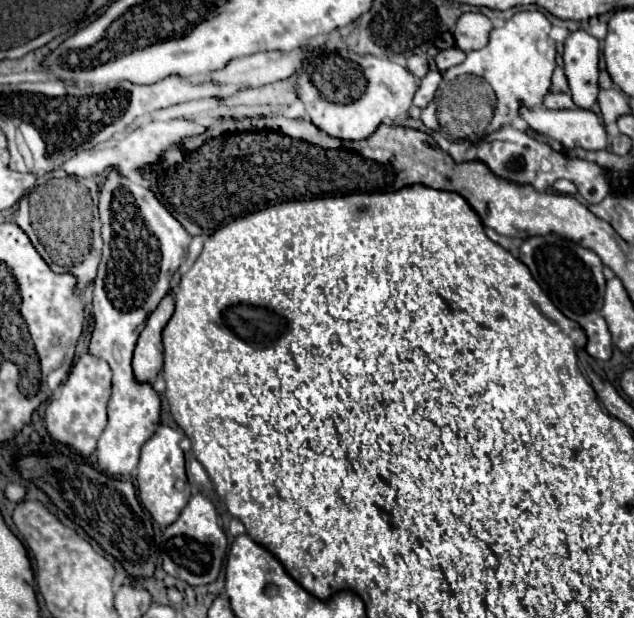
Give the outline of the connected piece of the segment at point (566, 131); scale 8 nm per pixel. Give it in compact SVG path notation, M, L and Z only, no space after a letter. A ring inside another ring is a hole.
M520 106L520 118L526 120L534 132L558 140L564 148L580 146L584 150L604 150L608 142L602 120L590 110L528 110Z

